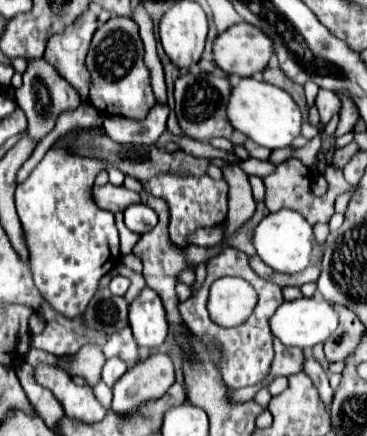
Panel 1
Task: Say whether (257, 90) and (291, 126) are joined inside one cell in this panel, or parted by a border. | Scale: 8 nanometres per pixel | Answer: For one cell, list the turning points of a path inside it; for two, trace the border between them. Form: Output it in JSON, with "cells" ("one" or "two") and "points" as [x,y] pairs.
{"cells":"one","points":[[270,111]]}

